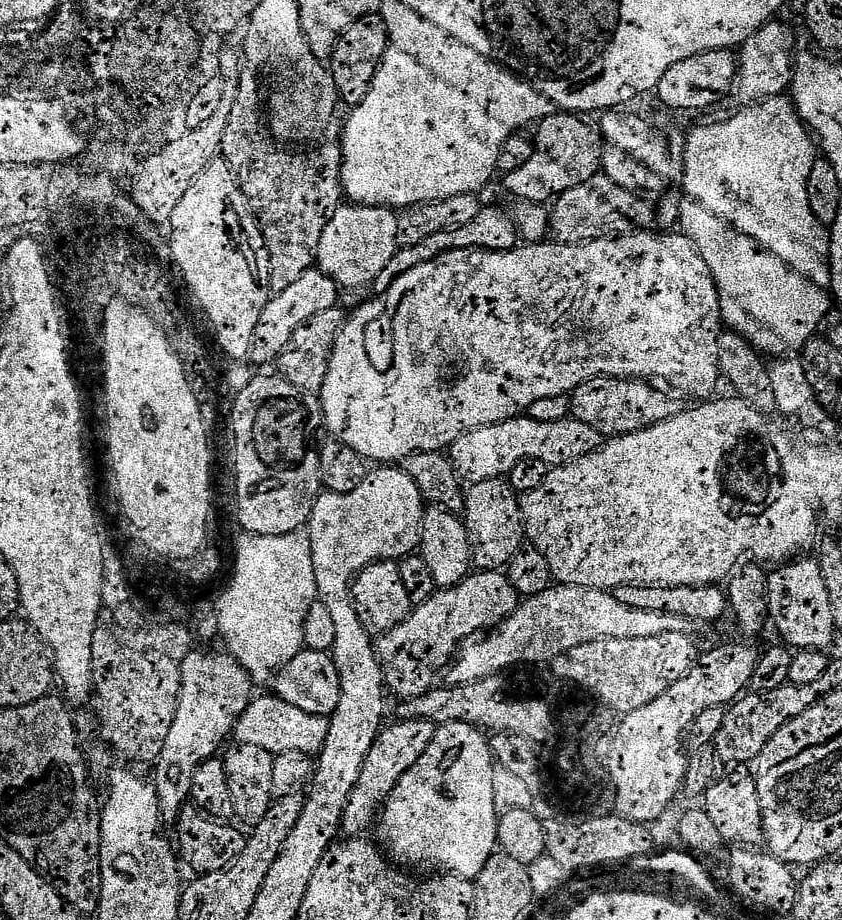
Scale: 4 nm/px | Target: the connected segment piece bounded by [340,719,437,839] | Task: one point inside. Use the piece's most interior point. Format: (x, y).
(395, 751)

